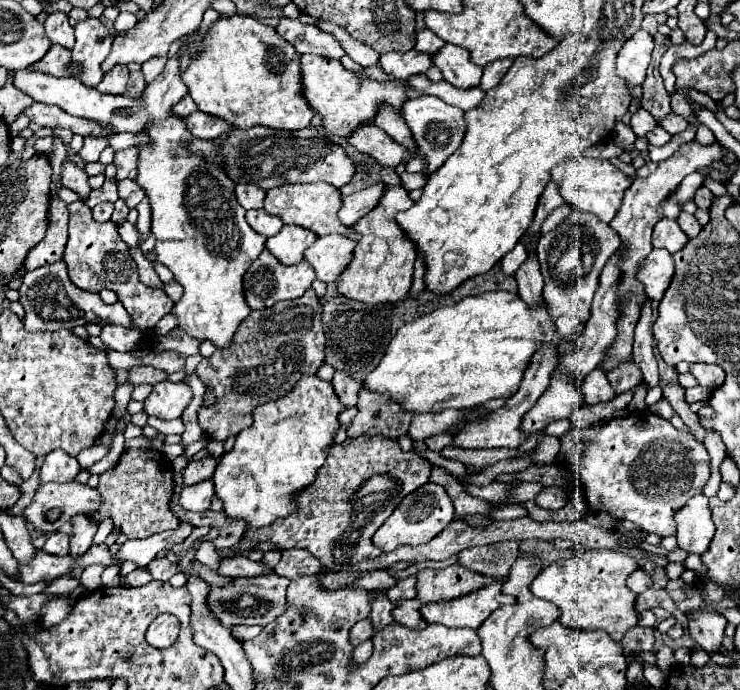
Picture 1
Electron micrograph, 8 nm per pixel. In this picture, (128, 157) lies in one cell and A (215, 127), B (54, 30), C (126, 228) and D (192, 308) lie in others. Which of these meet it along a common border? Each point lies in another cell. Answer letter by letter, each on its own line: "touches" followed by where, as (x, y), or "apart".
A: apart
B: apart
C: apart
D: touches (136, 162)

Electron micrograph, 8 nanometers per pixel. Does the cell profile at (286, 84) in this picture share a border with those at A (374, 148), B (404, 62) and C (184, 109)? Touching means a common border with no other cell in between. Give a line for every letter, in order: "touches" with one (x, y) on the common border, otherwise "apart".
A: apart
B: apart
C: touches (193, 101)

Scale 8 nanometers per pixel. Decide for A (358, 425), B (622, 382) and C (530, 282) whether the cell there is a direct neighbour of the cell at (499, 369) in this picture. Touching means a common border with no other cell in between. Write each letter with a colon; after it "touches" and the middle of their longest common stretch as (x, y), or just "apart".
A: touches (389, 399)
B: apart
C: touches (526, 302)

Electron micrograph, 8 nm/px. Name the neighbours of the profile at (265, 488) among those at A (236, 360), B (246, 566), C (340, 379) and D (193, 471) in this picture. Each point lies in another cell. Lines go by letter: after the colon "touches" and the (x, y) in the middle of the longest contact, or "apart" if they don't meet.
A: touches (272, 399)
B: apart
C: touches (337, 395)
D: touches (214, 468)

